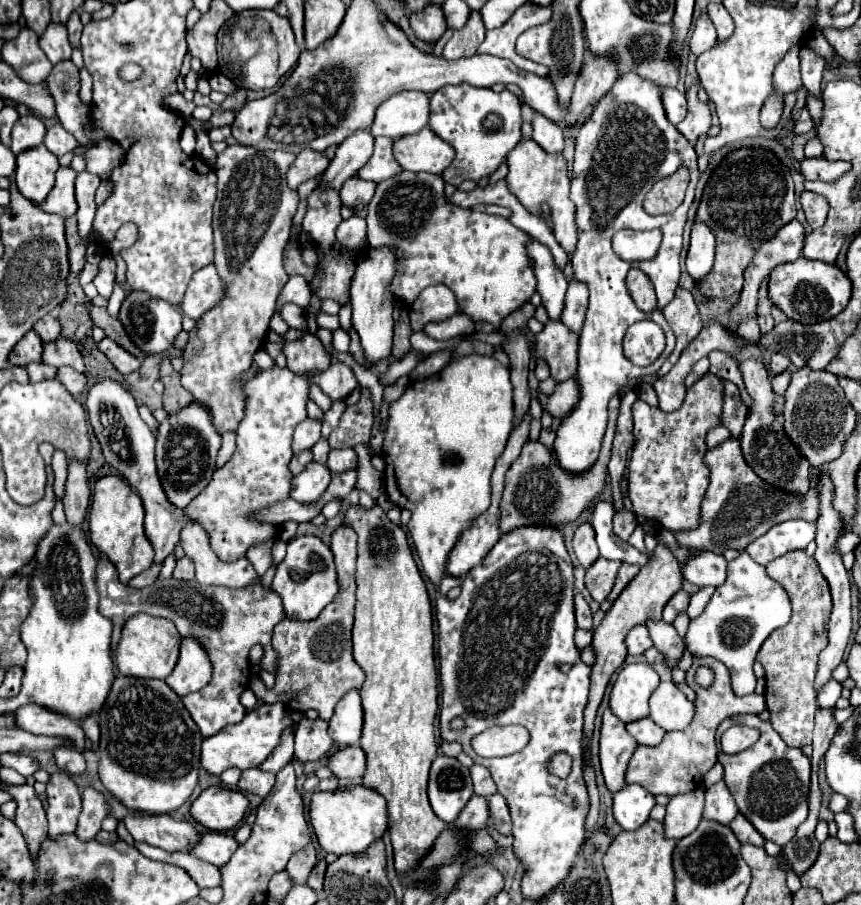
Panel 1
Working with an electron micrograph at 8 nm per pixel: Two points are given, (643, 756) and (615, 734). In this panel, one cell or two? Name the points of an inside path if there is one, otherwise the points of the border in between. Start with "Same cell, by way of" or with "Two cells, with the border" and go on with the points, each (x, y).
Two cells, with the border (627, 784), (626, 773), (628, 770), (628, 765), (631, 761), (632, 755), (634, 754), (634, 751), (638, 748), (639, 744)

